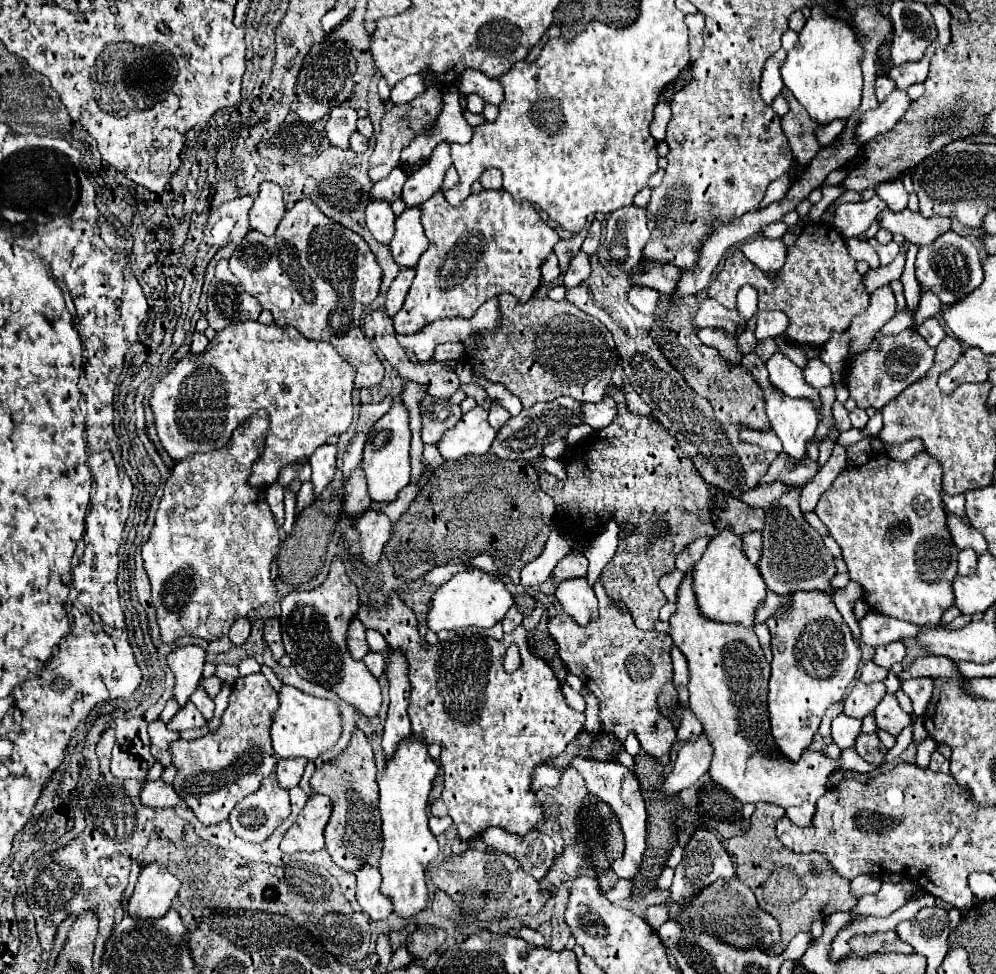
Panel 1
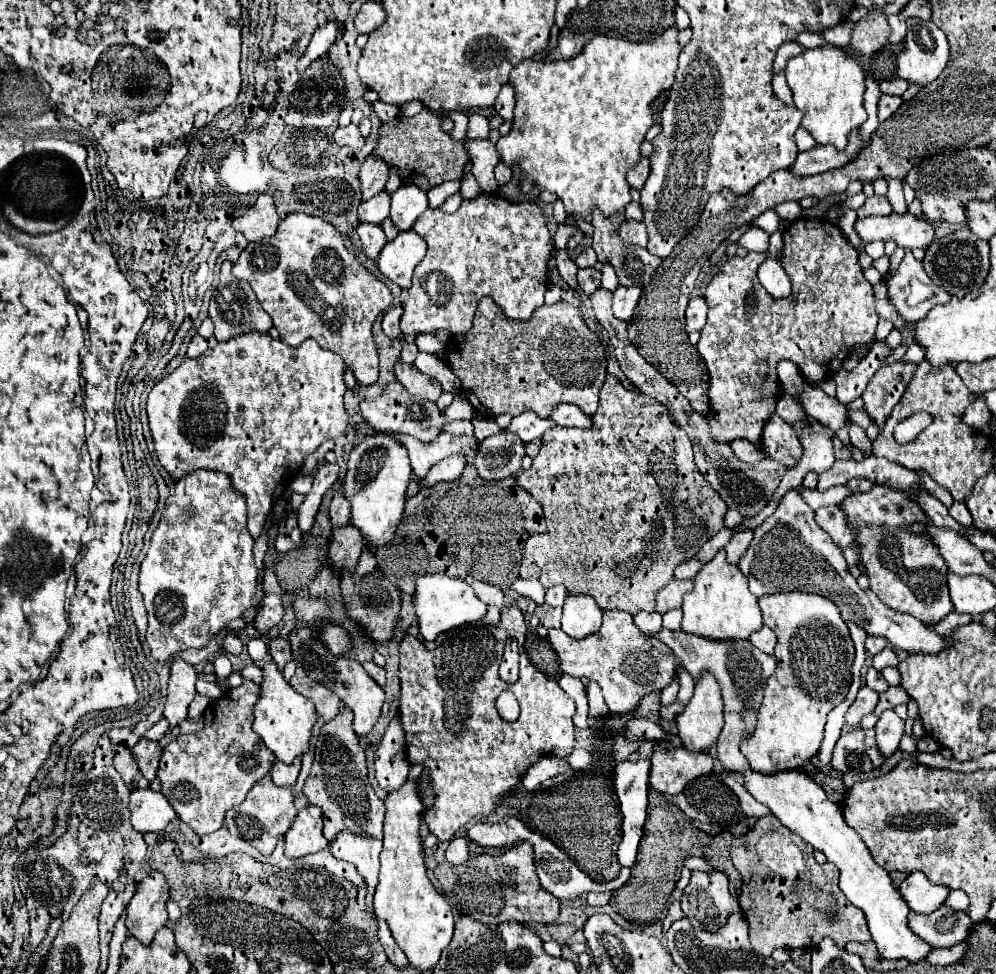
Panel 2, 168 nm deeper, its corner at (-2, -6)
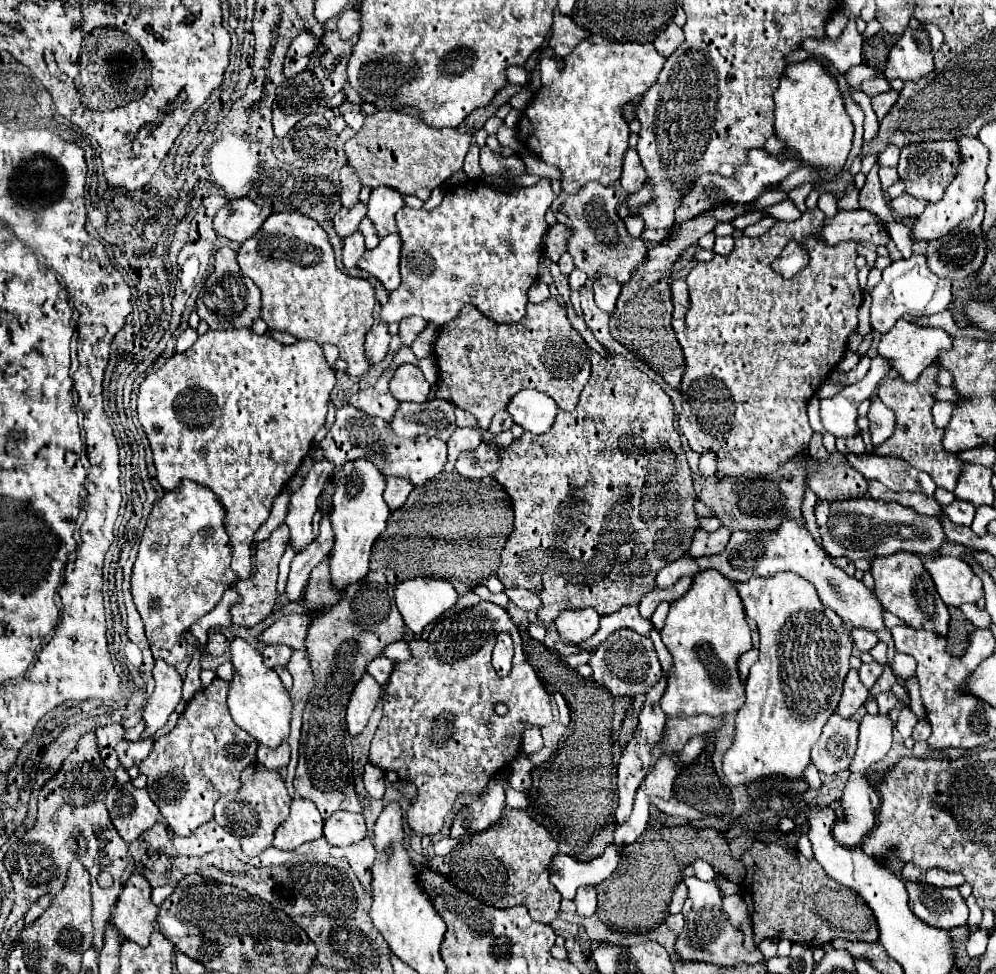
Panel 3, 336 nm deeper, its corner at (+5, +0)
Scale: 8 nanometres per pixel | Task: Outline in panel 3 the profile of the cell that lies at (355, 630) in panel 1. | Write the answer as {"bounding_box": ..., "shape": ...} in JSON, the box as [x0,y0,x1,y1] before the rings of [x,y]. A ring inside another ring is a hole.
{"bounding_box":[258,613,312,649],"shape":[[[290,613],[270,625],[258,639],[264,645],[288,645],[292,649],[306,649],[308,627],[312,625],[312,615]]]}

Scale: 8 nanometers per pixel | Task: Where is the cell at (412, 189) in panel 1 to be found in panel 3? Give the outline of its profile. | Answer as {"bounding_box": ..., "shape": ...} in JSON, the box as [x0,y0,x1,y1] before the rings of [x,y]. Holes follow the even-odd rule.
{"bounding_box":[368,187,404,237],"shape":[[[376,187],[372,189],[370,201],[368,201],[368,217],[372,219],[376,231],[380,237],[386,237],[396,231],[396,211],[404,207],[404,197],[390,187]]]}

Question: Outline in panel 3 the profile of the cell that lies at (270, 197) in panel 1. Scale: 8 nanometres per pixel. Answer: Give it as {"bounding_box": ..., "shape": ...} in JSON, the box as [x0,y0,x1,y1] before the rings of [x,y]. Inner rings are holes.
{"bounding_box":[214,197,264,243],"shape":[[[248,197],[228,201],[228,205],[222,207],[214,217],[214,229],[218,235],[238,243],[252,237],[262,227],[262,223],[264,219],[260,217],[260,205]]]}

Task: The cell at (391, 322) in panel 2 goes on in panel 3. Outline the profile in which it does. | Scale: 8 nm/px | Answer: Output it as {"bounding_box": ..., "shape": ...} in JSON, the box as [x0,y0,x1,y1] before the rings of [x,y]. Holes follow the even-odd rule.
{"bounding_box":[366,323,390,363],"shape":[[[378,323],[374,325],[368,333],[366,333],[366,355],[370,357],[370,363],[378,363],[386,357],[388,353],[388,343],[390,343],[390,333],[388,333],[388,325],[386,323]]]}

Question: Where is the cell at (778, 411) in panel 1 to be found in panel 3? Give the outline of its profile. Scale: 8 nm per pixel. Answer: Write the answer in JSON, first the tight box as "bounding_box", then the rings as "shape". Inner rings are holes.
{"bounding_box":[698,515,884,631],"shape":[[[790,515],[782,517],[782,523],[778,529],[764,533],[764,531],[734,531],[726,549],[718,555],[700,557],[698,565],[700,569],[718,569],[726,577],[730,577],[736,583],[744,583],[750,577],[772,577],[780,571],[790,571],[812,583],[822,599],[822,603],[836,611],[836,615],[856,629],[866,631],[882,631],[884,627],[884,607],[878,601],[878,597],[856,577],[846,575],[840,567],[836,567],[834,557],[812,537],[812,533],[792,519]]]}

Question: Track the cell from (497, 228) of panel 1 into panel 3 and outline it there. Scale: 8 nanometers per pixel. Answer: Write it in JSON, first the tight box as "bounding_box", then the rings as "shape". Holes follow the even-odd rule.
{"bounding_box":[380,179,554,327],"shape":[[[542,179],[532,187],[518,187],[510,193],[494,191],[486,182],[472,180],[449,189],[444,201],[432,211],[402,207],[396,213],[398,233],[404,241],[400,259],[402,283],[390,293],[388,303],[380,311],[380,319],[384,323],[400,323],[404,317],[418,315],[424,321],[442,327],[448,321],[454,321],[464,305],[472,303],[492,321],[518,323],[526,313],[528,289],[538,277],[542,235],[548,229],[544,213],[552,201],[554,193],[550,179]]]}

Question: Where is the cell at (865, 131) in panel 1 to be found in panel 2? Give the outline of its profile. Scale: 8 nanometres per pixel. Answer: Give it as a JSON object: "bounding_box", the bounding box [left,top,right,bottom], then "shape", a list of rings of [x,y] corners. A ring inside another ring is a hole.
{"bounding_box":[789,129,859,177],"shape":[[[857,129],[849,135],[849,145],[845,151],[837,151],[833,145],[817,145],[809,151],[803,151],[797,155],[797,161],[793,163],[793,167],[789,167],[789,171],[797,177],[811,177],[829,169],[837,169],[845,163],[851,161],[851,157],[855,157],[859,153],[859,135]]]}

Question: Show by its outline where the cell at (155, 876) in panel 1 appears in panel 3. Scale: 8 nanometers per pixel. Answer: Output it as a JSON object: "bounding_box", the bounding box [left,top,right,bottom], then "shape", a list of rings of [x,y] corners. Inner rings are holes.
{"bounding_box":[112,873,158,947],"shape":[[[134,873],[126,881],[118,897],[118,903],[112,911],[112,921],[120,929],[120,933],[126,939],[138,943],[140,947],[148,945],[158,915],[158,907],[152,903],[150,893],[152,887],[148,879],[140,873]]]}

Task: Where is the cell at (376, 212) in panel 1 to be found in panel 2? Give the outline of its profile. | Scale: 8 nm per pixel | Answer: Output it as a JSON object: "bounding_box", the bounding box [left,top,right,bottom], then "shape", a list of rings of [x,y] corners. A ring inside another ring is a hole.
{"bounding_box":[357,223,385,259],"shape":[[[361,223],[357,227],[357,235],[361,239],[361,245],[363,245],[363,253],[369,257],[369,259],[377,259],[383,245],[385,245],[385,233],[379,225],[369,225],[369,223]]]}

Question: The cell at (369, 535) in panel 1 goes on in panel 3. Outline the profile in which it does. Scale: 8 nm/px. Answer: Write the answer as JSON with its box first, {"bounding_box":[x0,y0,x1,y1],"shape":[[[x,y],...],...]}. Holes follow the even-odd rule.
{"bounding_box":[294,571,404,819],"shape":[[[370,571],[362,581],[350,583],[342,599],[320,611],[306,637],[306,651],[312,657],[316,687],[304,709],[300,739],[300,761],[294,787],[300,797],[312,801],[324,819],[336,811],[362,813],[352,777],[352,743],[346,731],[346,705],[356,681],[366,673],[366,665],[382,653],[388,643],[404,637],[404,621],[394,603],[394,587],[386,583],[382,571]]]}

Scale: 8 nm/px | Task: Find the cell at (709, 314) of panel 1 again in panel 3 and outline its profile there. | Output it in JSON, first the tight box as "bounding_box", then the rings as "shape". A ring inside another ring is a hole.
{"bounding_box":[670,279,690,319],"shape":[[[678,279],[678,281],[672,281],[670,287],[672,287],[672,303],[674,303],[674,313],[672,313],[672,317],[674,317],[674,319],[684,319],[686,313],[688,313],[688,309],[690,309],[688,285],[686,285],[686,281]]]}

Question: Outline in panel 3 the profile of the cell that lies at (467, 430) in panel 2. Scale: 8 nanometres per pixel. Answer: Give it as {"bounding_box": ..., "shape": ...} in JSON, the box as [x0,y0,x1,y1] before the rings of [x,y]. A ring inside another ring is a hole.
{"bounding_box":[390,399,458,441],"shape":[[[442,399],[424,403],[400,403],[394,421],[390,421],[390,427],[400,437],[430,435],[442,441],[448,441],[450,435],[458,429],[454,405]]]}

